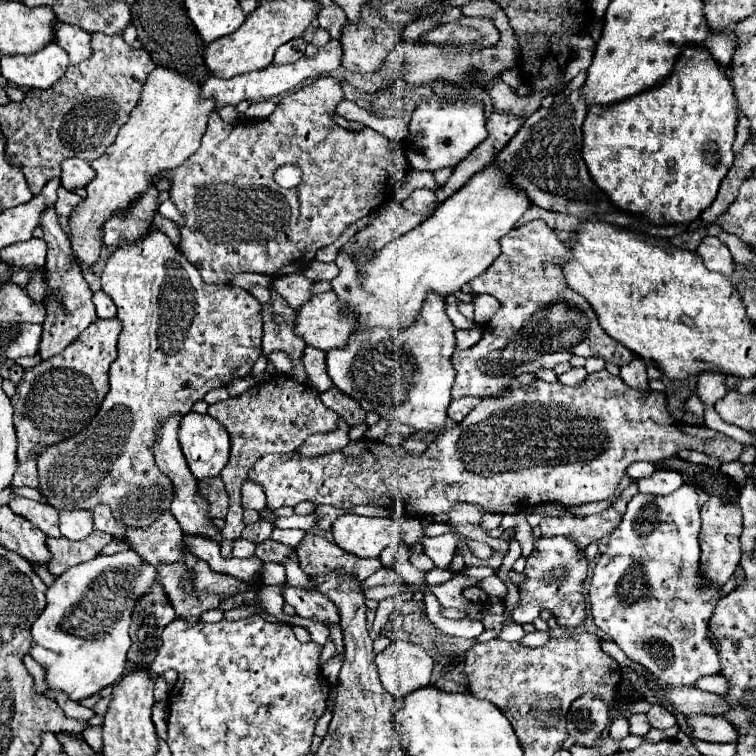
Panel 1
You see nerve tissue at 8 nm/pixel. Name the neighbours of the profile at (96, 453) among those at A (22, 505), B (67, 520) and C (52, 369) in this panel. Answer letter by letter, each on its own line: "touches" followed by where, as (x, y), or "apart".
A: touches (50, 506)
B: touches (75, 510)
C: touches (97, 410)

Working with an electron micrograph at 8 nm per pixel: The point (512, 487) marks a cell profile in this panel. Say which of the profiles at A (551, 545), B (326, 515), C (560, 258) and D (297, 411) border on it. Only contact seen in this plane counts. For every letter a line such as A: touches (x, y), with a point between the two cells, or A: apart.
A: apart
B: touches (330, 506)
C: touches (497, 395)
D: touches (265, 455)

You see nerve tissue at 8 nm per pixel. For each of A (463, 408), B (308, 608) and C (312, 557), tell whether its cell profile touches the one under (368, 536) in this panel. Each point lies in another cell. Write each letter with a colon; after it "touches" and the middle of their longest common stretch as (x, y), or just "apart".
A: apart
B: apart
C: touches (353, 554)

